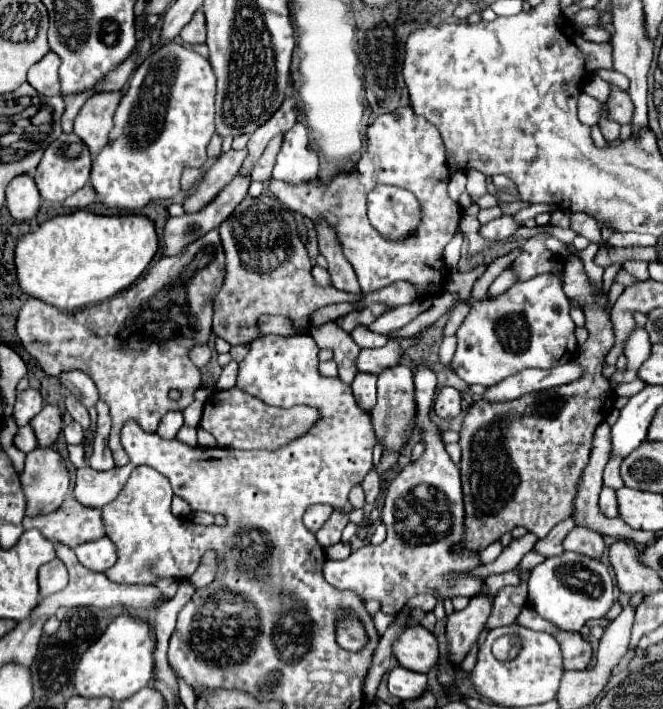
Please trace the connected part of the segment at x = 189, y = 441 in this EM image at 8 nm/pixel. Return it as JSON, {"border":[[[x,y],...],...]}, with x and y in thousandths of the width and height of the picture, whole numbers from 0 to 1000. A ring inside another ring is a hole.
{"border":[[[278,599],[278,602],[268,608],[265,619],[275,622],[275,625],[281,625],[281,628],[287,628],[287,630],[296,630],[296,628],[299,628],[299,622],[296,622],[296,602],[281,602],[281,599]]]}

